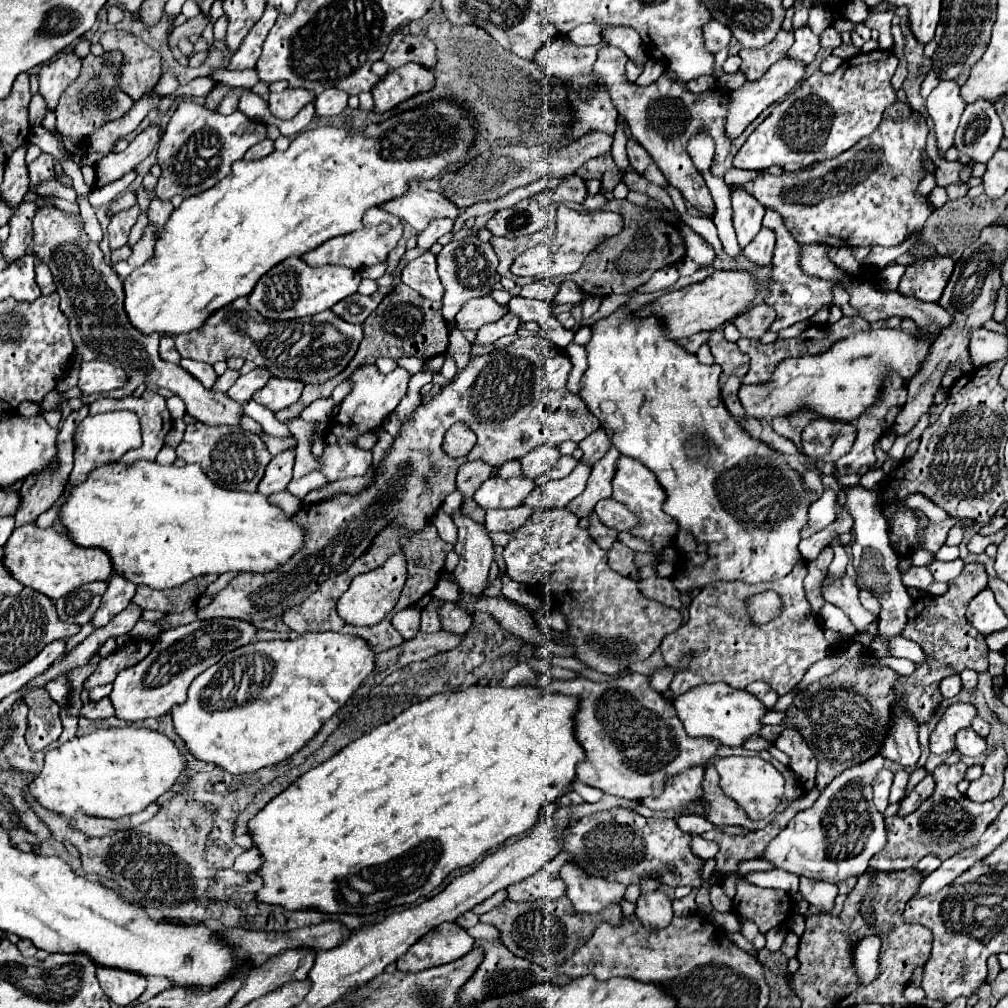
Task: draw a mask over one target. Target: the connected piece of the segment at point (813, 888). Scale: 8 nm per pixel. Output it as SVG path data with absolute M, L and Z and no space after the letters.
M801 876L799 892L811 906L815 906L823 914L831 912L835 906L835 898L837 898L835 884L825 884L823 880L809 880L809 878Z

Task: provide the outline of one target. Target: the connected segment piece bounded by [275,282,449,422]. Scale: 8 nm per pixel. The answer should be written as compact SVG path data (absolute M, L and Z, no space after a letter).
M403 282L397 284L391 294L385 296L385 300L377 306L377 312L373 312L373 316L369 316L363 322L363 342L359 345L359 350L355 354L355 358L349 362L348 366L339 373L333 380L327 380L325 384L309 384L303 388L301 400L297 400L297 404L277 412L277 420L279 422L287 422L289 418L299 416L299 412L309 406L313 400L317 398L329 398L333 388L343 381L363 364L375 364L375 360L379 356L389 356L393 360L403 358L403 356L417 356L423 360L429 360L431 356L439 356L447 352L447 338L449 338L449 330L447 330L447 322L441 316L441 310L435 306L435 302L421 298L415 290L411 290L409 286L405 286Z

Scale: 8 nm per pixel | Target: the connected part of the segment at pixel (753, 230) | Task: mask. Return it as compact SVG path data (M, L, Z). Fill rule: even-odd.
M743 188L731 190L731 208L733 228L737 232L741 248L745 248L759 232L765 208L761 208L761 204L757 204L757 198L749 196L749 192L743 192Z

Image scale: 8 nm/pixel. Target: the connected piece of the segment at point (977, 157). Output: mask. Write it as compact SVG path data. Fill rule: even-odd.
M989 100L967 104L955 132L955 148L973 162L989 162L1003 138L1001 120Z

